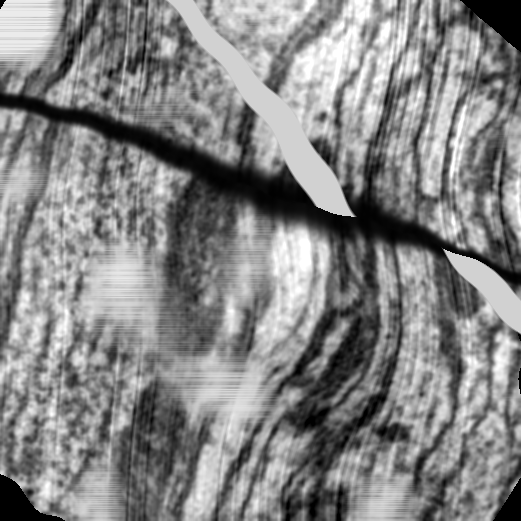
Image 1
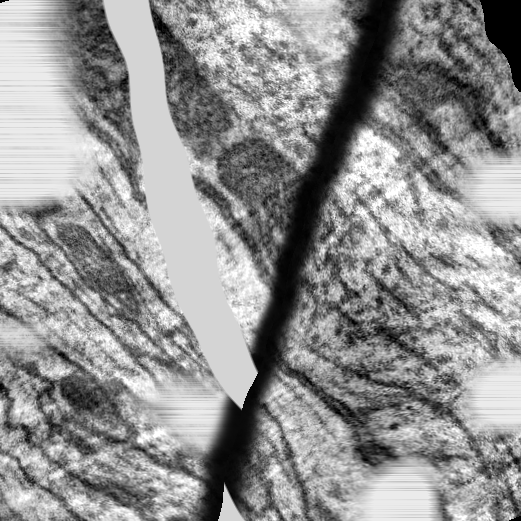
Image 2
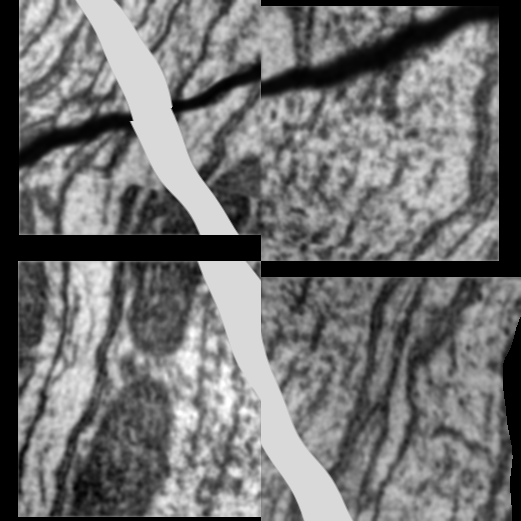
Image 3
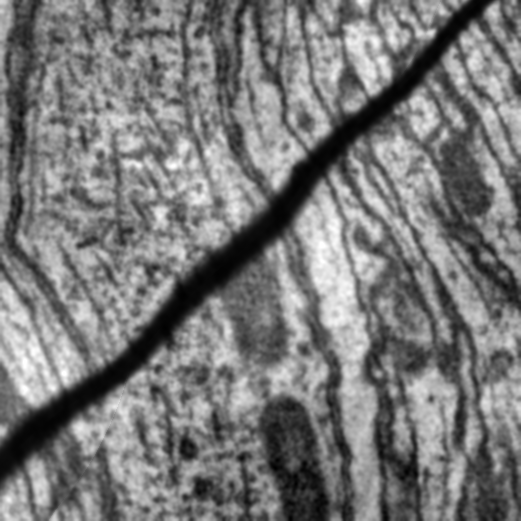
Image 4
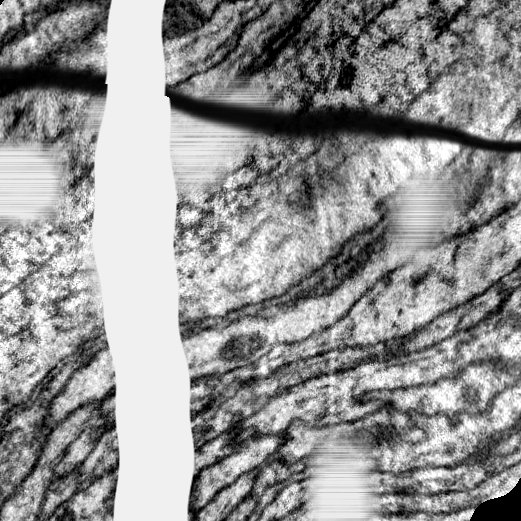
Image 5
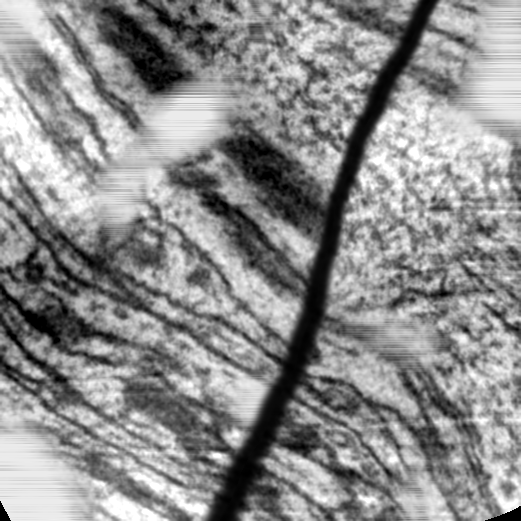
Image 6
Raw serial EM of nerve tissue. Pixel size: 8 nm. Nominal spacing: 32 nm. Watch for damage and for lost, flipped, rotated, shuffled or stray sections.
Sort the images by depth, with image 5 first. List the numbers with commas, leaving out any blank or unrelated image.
5, 6, 4, 1, 3, 2

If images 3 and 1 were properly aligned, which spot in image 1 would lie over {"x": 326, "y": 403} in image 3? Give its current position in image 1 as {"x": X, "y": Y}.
{"x": 42, "y": 310}

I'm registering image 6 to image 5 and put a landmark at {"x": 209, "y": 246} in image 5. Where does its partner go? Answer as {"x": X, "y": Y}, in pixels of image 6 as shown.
{"x": 349, "y": 246}

